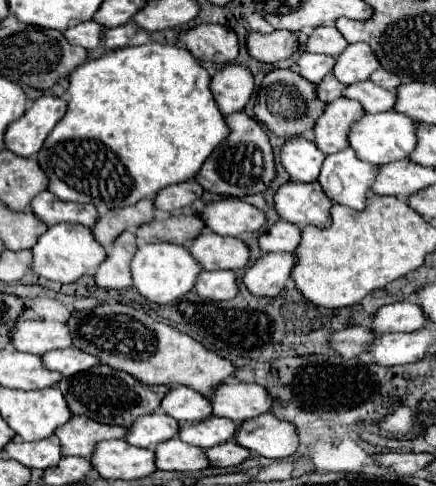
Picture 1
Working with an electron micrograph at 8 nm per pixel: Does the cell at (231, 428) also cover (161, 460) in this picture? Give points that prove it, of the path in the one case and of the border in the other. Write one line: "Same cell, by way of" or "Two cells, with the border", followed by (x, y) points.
Two cells, with the border (179, 437), (184, 442), (186, 442), (186, 444), (191, 444), (192, 446), (199, 446), (200, 448), (203, 448), (206, 451)

